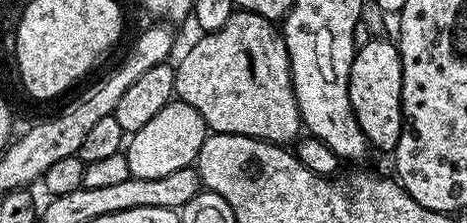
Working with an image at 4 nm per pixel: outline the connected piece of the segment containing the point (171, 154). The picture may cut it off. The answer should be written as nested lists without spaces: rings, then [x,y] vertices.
[[[177,99],[171,100],[147,125],[140,127],[140,131],[129,138],[124,152],[131,177],[160,179],[160,175],[172,175],[172,171],[191,168],[198,160],[198,152],[207,135],[206,124],[196,107]]]

